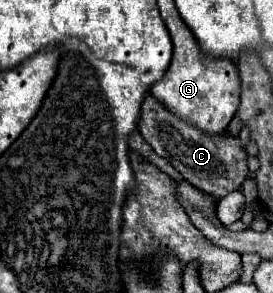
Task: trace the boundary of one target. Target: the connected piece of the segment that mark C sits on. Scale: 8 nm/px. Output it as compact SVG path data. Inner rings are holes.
M150 94L142 102L142 116L140 116L138 130L158 156L166 158L194 188L214 196L216 200L238 190L242 182L246 180L246 174L248 174L246 152L240 146L238 138L232 138L228 134L208 136L200 132L198 128L194 130L192 124L186 126L186 122L172 116Z

